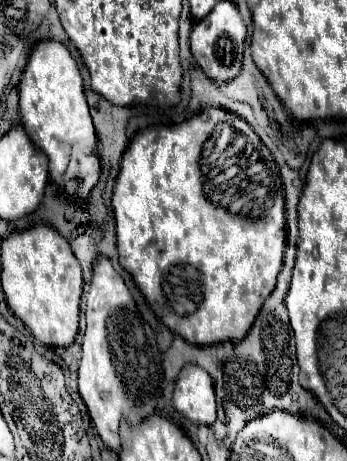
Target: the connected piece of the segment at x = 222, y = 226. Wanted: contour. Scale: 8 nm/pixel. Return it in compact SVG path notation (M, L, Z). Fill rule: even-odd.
M213 106L213 108L201 110L199 114L191 116L181 124L171 124L167 128L153 126L137 132L123 154L121 170L113 190L113 212L115 212L115 226L117 226L119 262L127 272L133 274L139 290L145 294L153 312L161 318L161 322L165 322L165 326L169 326L173 332L183 336L187 342L199 344L199 346L209 346L209 344L227 342L227 340L241 340L247 334L265 298L275 288L275 278L283 264L287 230L285 230L285 196L283 196L283 182L279 176L279 168L269 148L261 142L255 130L241 116L225 108Z

